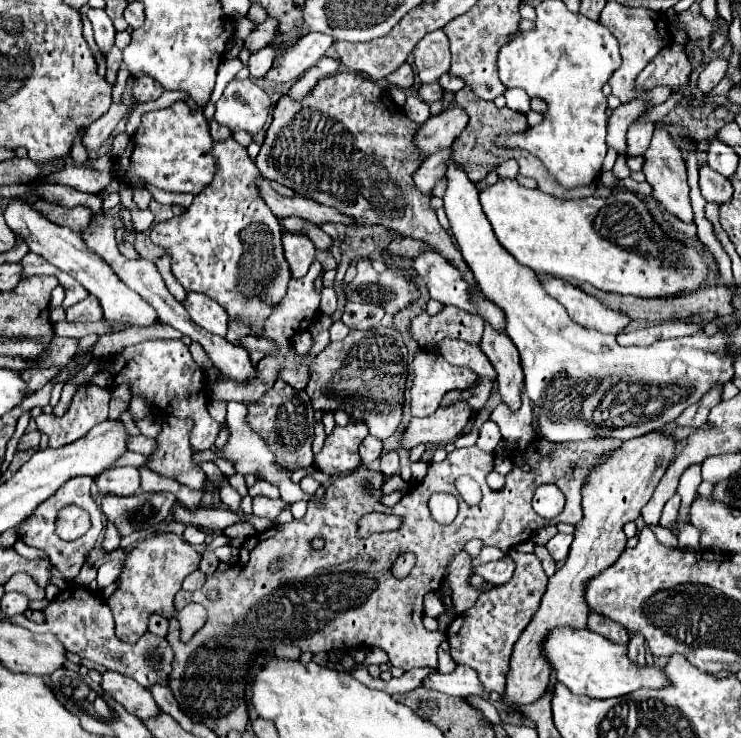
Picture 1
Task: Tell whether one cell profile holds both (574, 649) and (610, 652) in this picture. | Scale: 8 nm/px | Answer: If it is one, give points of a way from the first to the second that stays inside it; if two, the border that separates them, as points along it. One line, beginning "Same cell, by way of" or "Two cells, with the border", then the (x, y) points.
Same cell, by way of (592, 652)

